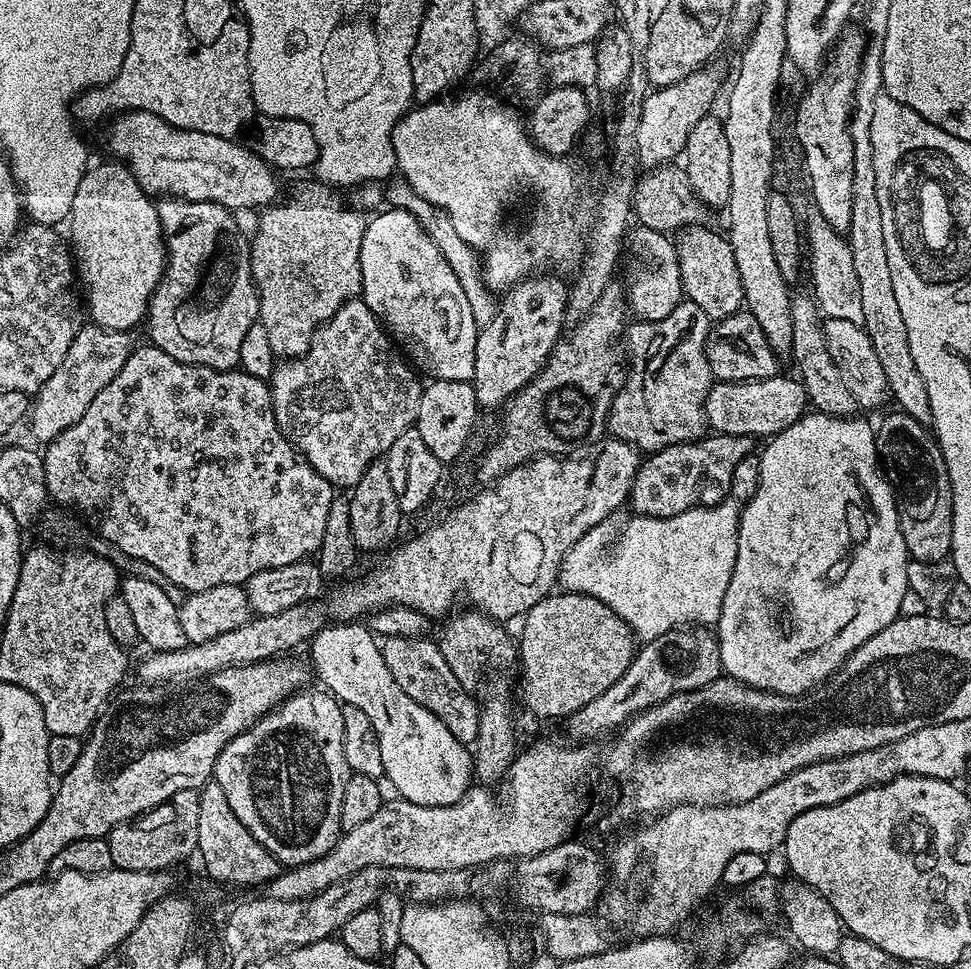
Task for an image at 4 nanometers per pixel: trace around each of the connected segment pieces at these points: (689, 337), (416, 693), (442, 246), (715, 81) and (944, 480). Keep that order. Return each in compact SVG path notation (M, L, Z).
M684 298L666 318L632 323L626 328L630 371L612 403L607 431L644 454L704 439L708 428L704 403L714 383L706 358L710 319L705 310Z
M390 637L383 641L380 653L386 662L394 682L418 702L418 706L426 706L430 714L434 714L458 738L458 742L469 746L475 745L478 738L478 722L480 721L480 705L477 697L462 688L454 678L449 663L443 658L437 641L432 638Z
M398 180L389 189L386 188L384 196L391 207L404 209L408 213L414 214L415 220L426 230L426 234L430 235L431 241L438 246L438 250L442 250L442 258L446 258L446 262L450 262L450 270L454 270L458 283L462 285L462 290L466 293L466 302L470 302L470 314L474 314L477 329L490 326L490 322L494 322L494 314L498 307L497 297L485 285L481 257L470 245L462 242L462 238L458 236L458 230L455 230L449 216L441 208L426 202L403 180Z
M705 66L688 75L682 82L652 91L653 93L645 98L642 110L636 118L640 122L637 136L639 165L644 168L655 168L675 161L683 153L694 126L713 109L711 106L719 88L719 74L712 66Z
M893 410L876 433L876 455L887 479L890 481L898 499L898 522L902 530L902 538L906 542L909 557L922 562L938 562L949 559L952 551L952 487L948 481L948 472L944 469L944 456L936 437L925 425L919 424L914 418L901 410Z

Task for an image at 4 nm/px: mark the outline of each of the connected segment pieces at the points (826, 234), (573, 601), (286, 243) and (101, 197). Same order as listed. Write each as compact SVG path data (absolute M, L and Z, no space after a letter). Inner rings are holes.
M812 214L806 226L806 250L810 255L808 264L812 266L812 284L816 287L814 299L817 308L827 318L846 318L862 325L861 283L854 270L853 255L849 241L841 233L835 232L830 222L819 214Z
M557 591L544 596L522 617L524 625L518 632L519 665L518 673L524 681L520 692L524 695L524 704L536 716L556 716L563 718L574 710L582 710L586 702L594 702L602 690L614 686L630 666L638 651L637 641L631 628L610 606L598 602L593 596L583 596L580 592Z
M316 178L311 179L298 185L288 197L285 195L279 202L263 209L259 213L258 230L250 240L250 270L260 299L258 323L266 326L270 346L280 358L305 356L312 349L312 339L317 330L330 318L334 318L336 311L347 300L359 297L362 292L360 255L366 223L365 213L355 207L347 208L333 185Z
M110 160L108 164L93 165L87 169L71 207L68 227L72 234L70 246L73 253L77 277L84 293L87 313L97 327L111 332L131 331L132 326L143 321L147 313L148 301L152 292L160 284L167 264L167 252L164 249L163 232L158 218L156 204L148 194L141 190L137 180L127 165Z

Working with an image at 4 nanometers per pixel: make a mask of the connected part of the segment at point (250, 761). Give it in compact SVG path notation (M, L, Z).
M301 690L238 734L216 759L214 778L238 822L284 866L314 862L342 835L342 794L350 775L342 754L342 707L327 691Z

